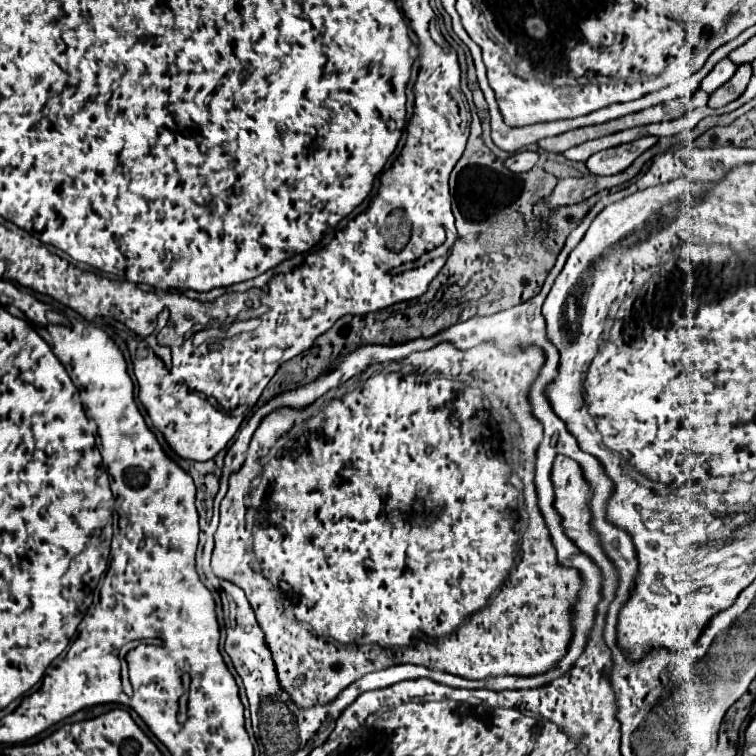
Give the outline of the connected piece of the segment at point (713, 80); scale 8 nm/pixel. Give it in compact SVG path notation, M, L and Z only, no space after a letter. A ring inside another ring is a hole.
M721 59L711 69L711 73L701 81L701 89L707 91L707 93L713 93L717 87L721 87L723 83L727 83L727 79L731 79L731 75L733 75L735 69L737 69L737 65L731 63L731 59Z

